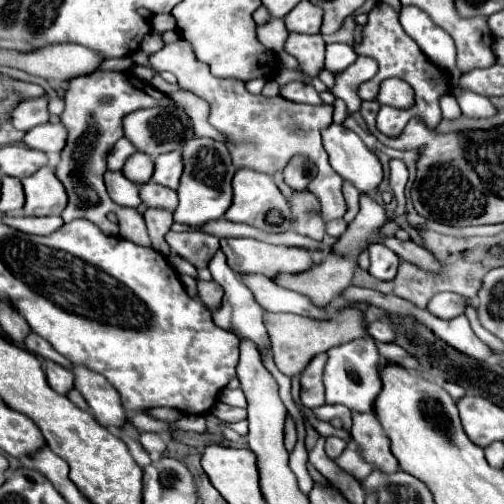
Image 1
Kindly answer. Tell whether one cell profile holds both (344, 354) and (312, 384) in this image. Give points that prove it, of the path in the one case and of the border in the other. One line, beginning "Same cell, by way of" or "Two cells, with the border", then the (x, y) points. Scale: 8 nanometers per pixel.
Two cells, with the border (326, 404), (324, 396), (324, 383), (322, 378), (325, 370), (325, 365), (327, 364), (328, 359), (327, 352)

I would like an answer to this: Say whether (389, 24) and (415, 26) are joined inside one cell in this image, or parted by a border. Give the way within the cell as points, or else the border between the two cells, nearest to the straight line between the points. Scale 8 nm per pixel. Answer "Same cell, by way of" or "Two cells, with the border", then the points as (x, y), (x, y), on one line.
Two cells, with the border (400, 12), (399, 19), (405, 33), (419, 45), (421, 51), (429, 57), (431, 63), (450, 72), (454, 88)

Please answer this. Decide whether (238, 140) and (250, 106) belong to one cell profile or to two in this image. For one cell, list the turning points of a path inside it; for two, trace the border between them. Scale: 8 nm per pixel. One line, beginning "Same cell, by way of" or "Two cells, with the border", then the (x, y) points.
Same cell, by way of (248, 124)

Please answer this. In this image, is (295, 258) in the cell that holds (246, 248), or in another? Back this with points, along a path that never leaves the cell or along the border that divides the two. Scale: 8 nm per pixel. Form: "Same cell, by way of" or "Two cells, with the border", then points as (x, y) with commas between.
Same cell, by way of (269, 261)

